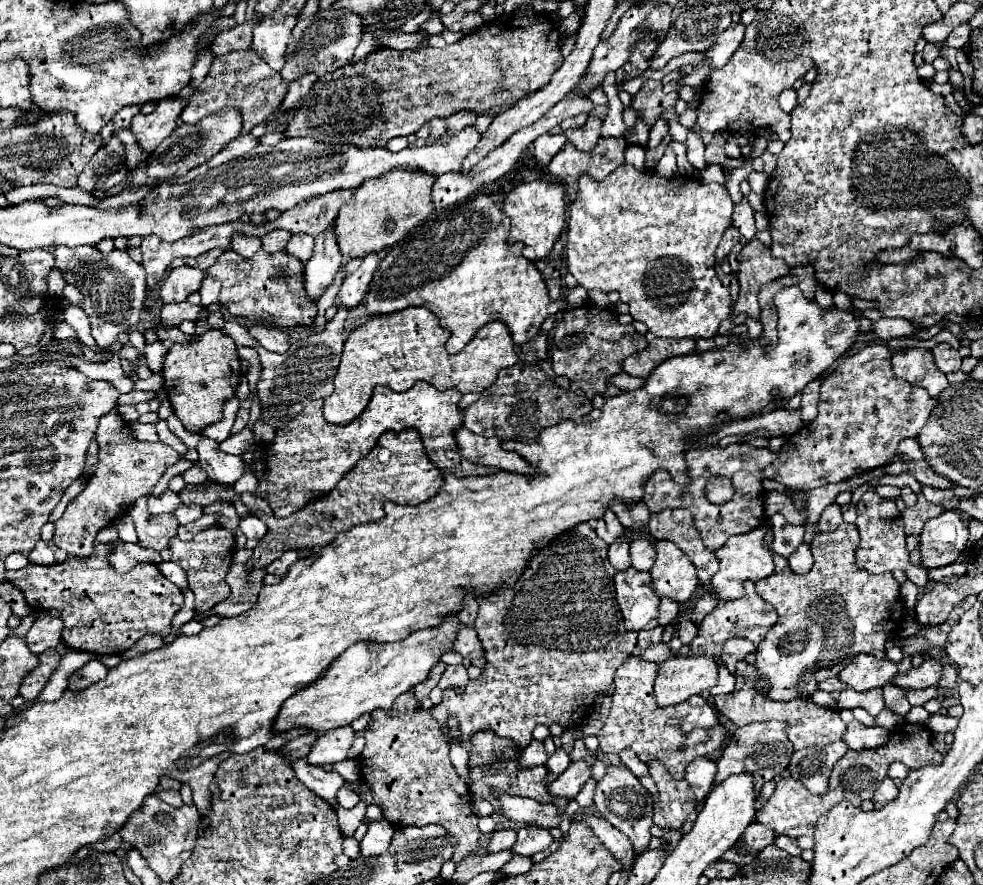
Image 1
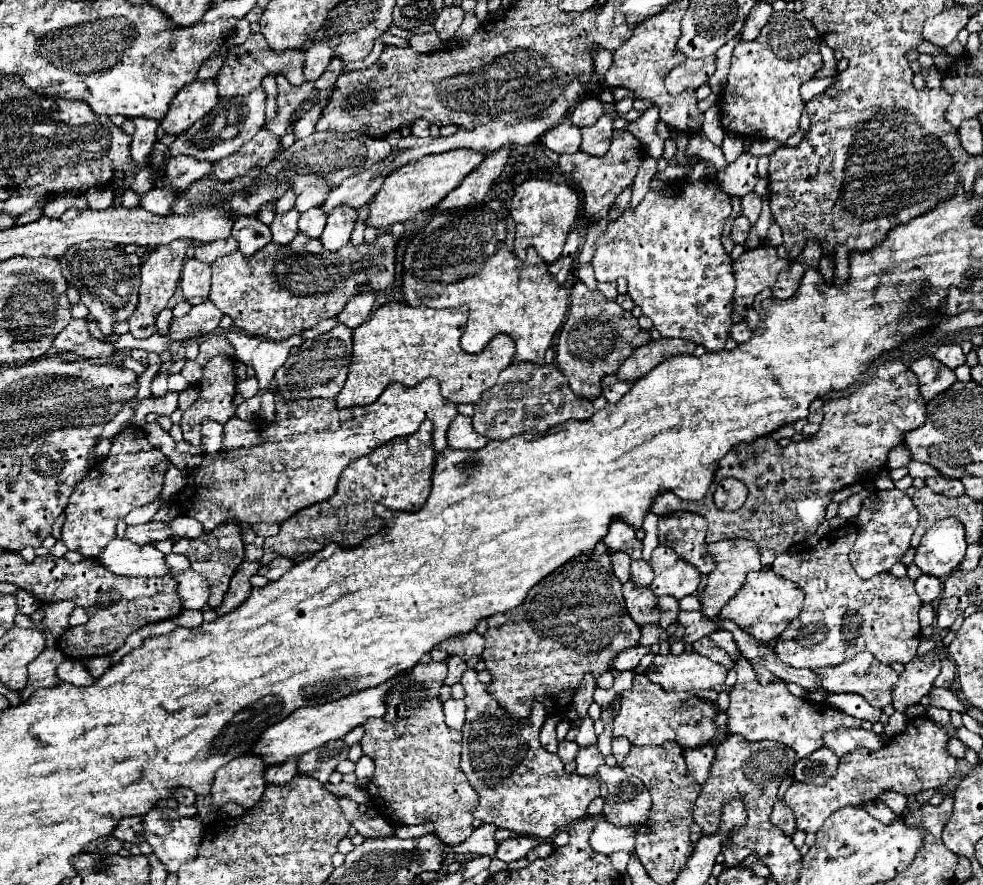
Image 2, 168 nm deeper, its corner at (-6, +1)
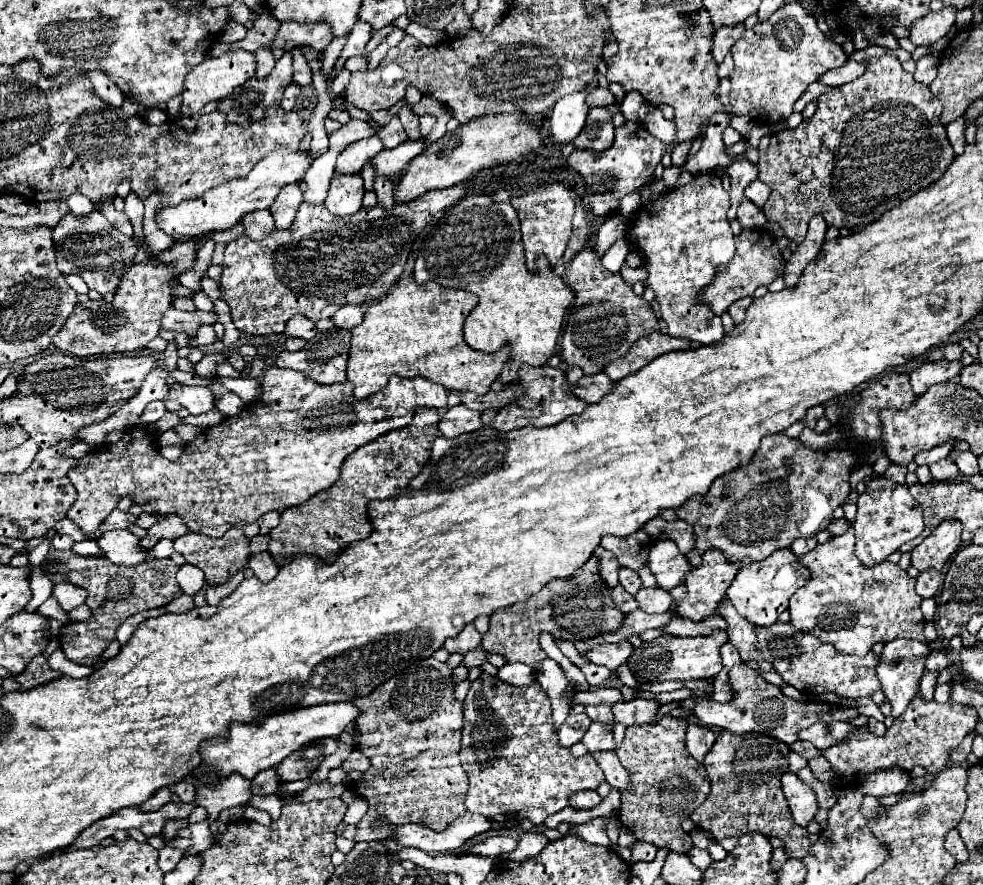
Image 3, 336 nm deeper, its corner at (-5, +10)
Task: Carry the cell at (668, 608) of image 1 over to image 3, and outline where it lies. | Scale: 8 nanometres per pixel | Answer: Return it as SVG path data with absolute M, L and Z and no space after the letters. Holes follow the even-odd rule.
M640 589L636 595L634 595L638 607L646 613L666 613L672 605L672 595L664 589Z

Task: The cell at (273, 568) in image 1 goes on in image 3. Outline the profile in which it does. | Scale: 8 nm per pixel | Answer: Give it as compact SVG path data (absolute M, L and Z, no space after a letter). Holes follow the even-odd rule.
M268 551L264 553L258 553L258 555L252 555L250 561L248 561L248 567L254 571L254 575L260 579L260 581L272 581L278 573L278 567L274 563L274 559L270 557Z

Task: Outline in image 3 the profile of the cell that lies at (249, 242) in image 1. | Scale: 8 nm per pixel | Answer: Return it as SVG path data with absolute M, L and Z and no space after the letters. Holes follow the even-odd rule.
M262 209L256 213L246 213L242 217L242 223L244 223L244 233L248 237L254 237L254 241L260 241L274 231L274 221L272 221L272 215L268 209Z

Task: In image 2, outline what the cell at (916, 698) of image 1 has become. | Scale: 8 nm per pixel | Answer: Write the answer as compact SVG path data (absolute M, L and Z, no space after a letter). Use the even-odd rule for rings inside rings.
M933 686L927 696L929 696L929 704L931 704L931 706L939 706L939 708L945 708L945 710L949 710L949 712L951 712L951 710L955 710L955 712L967 710L967 708L963 706L963 702L959 702L959 700L951 694L951 690L947 690L947 688L937 688L937 686Z

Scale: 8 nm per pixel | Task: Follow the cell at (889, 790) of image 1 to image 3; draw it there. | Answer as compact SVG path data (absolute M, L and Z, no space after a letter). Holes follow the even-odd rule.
M882 769L880 773L870 773L862 785L864 795L898 795L910 785L910 775L904 769Z

